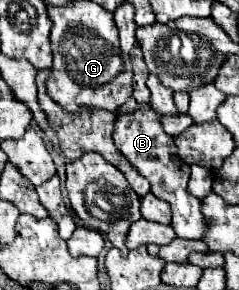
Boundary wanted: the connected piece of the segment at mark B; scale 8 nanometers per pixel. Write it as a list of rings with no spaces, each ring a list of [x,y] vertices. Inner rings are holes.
[[[143,104],[131,114],[119,114],[115,118],[115,128],[113,128],[113,142],[119,148],[119,152],[139,170],[143,178],[149,180],[151,192],[169,202],[171,212],[173,212],[173,222],[171,228],[179,238],[189,238],[197,240],[203,236],[203,218],[199,210],[199,198],[191,196],[187,192],[187,182],[189,182],[189,166],[179,158],[173,138],[169,138],[161,126],[161,116],[149,106]]]

